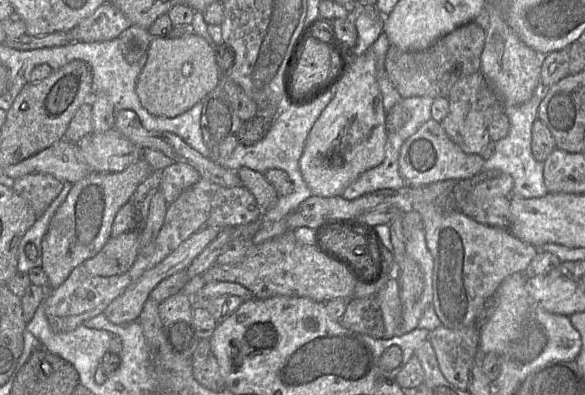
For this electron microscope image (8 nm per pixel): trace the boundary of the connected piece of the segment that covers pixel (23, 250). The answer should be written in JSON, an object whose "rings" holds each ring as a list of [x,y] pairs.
{"rings":[[[64,182],[60,194],[50,204],[45,213],[37,218],[27,230],[18,248],[17,271],[28,273],[32,268],[41,267],[42,264],[42,239],[47,232],[49,222],[58,207],[64,202],[73,184]]]}

